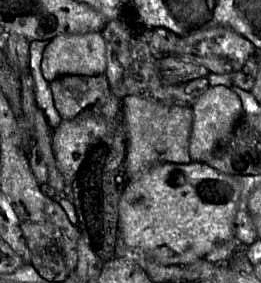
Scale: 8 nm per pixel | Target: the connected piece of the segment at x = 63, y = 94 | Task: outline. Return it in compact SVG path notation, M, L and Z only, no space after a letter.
M106 74L64 75L49 83L54 104L63 120L72 119L110 93Z

